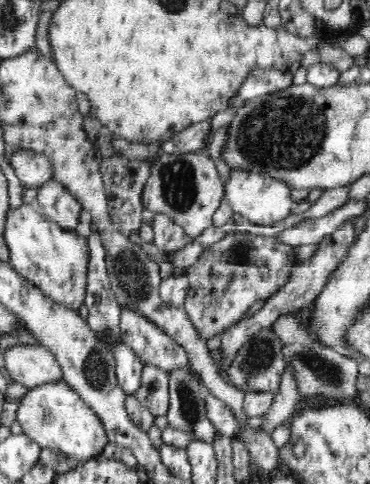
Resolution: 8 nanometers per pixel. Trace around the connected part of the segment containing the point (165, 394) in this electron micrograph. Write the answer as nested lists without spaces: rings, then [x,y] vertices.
[[[145,363],[143,371],[143,383],[141,389],[137,391],[136,398],[146,407],[155,417],[167,415],[169,411],[169,375],[162,370],[152,367]]]

